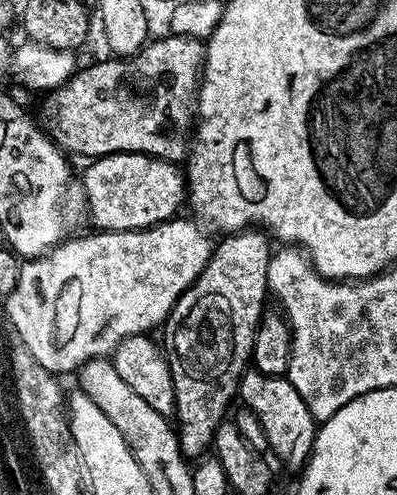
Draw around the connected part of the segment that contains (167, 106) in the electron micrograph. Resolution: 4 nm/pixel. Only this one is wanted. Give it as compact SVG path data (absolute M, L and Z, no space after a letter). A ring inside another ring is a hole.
M164 37L146 41L132 56L97 62L86 70L78 69L57 89L48 91L46 98L49 99L45 102L45 114L49 117L47 133L62 151L70 155L86 154L89 160L105 154L148 154L150 158L164 158L177 164L186 157L205 48L195 38Z

